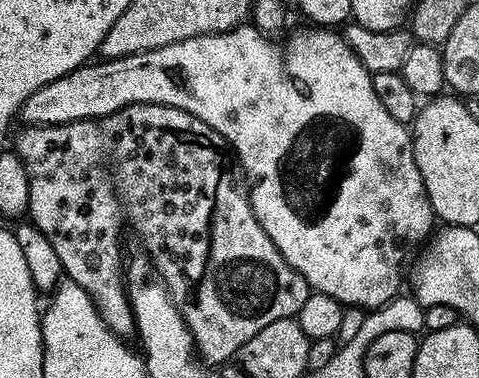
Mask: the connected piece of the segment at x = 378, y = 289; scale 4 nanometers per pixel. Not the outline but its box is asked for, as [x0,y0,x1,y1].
[19,26,435,310]

